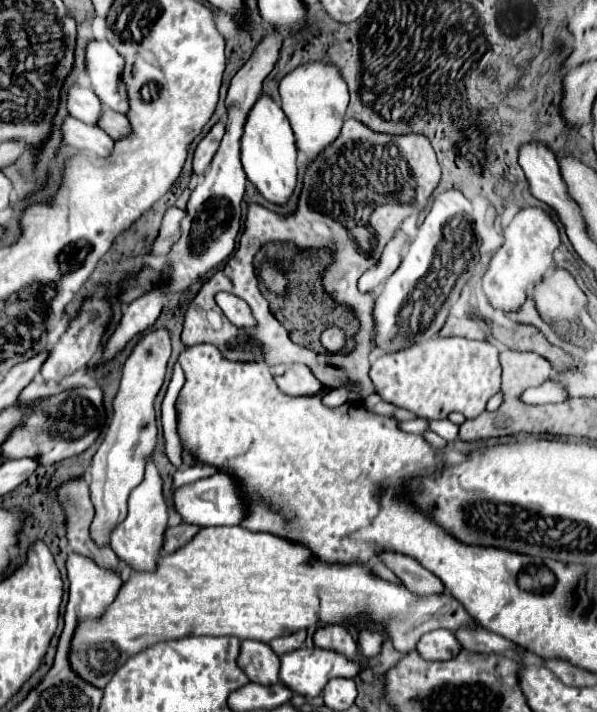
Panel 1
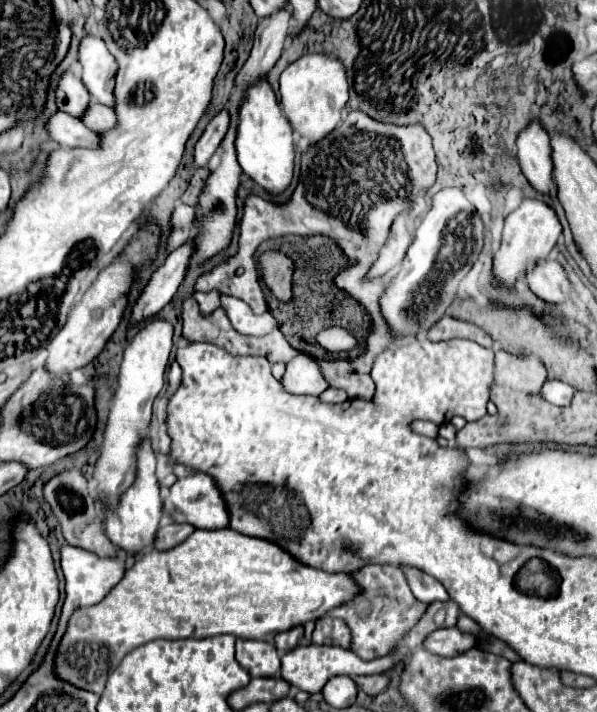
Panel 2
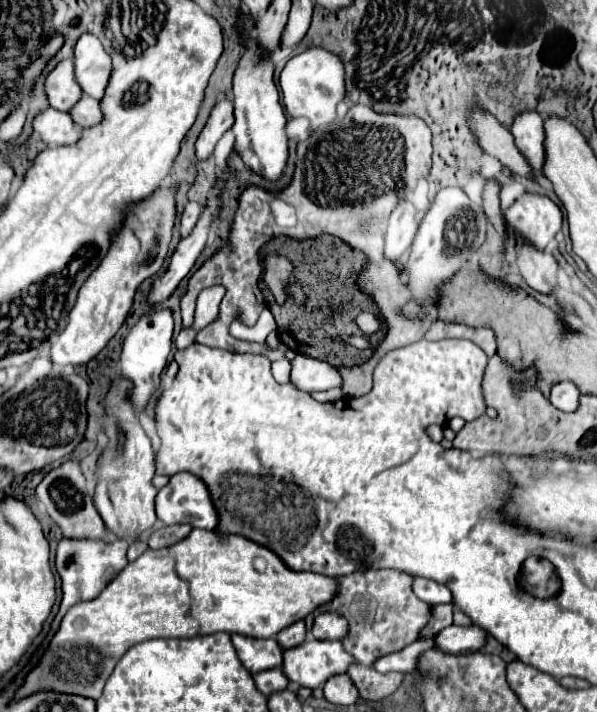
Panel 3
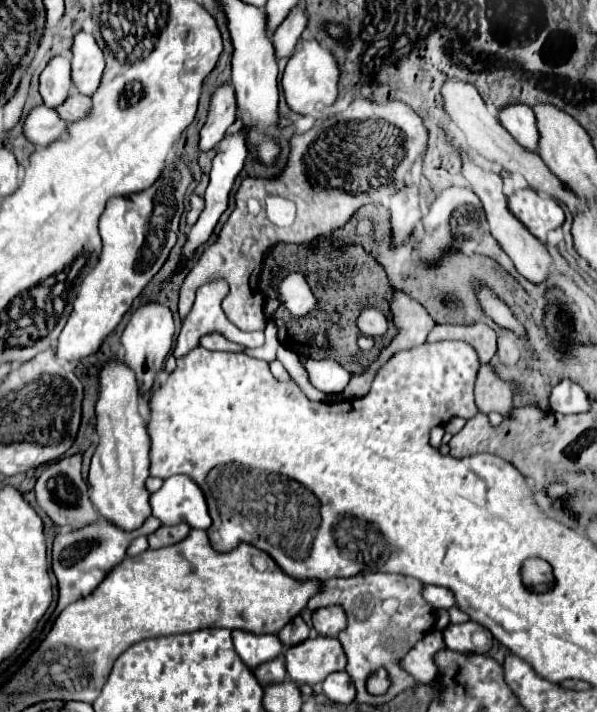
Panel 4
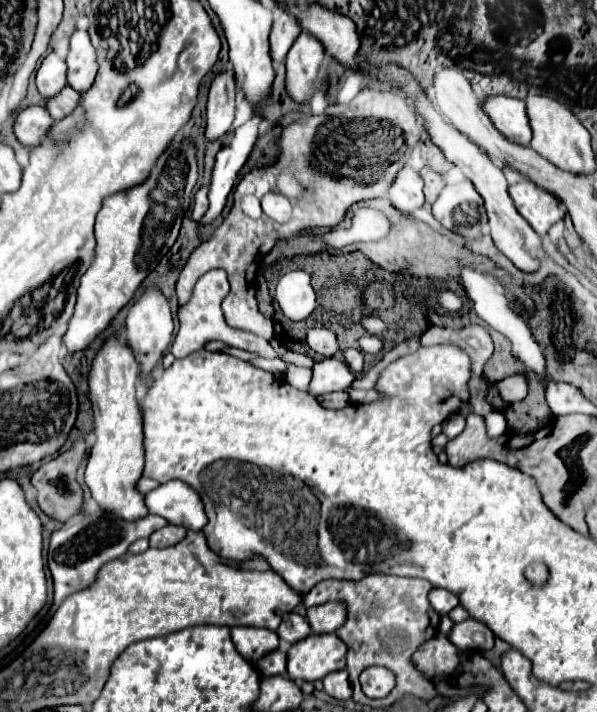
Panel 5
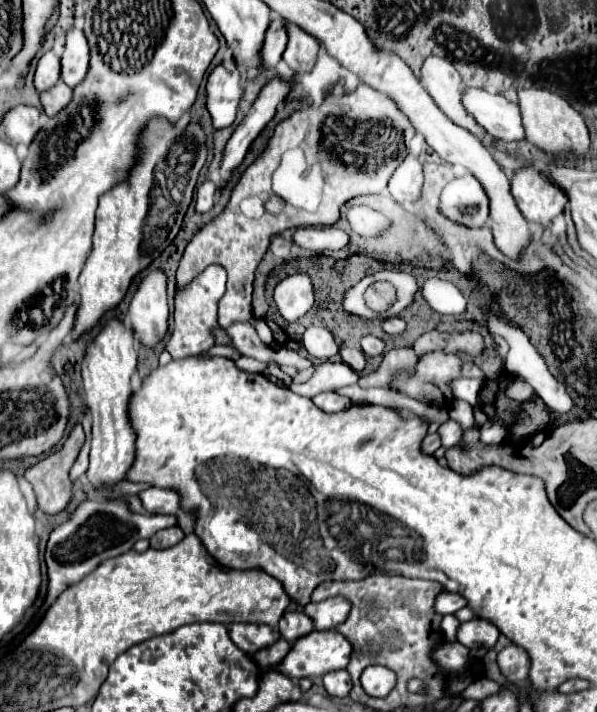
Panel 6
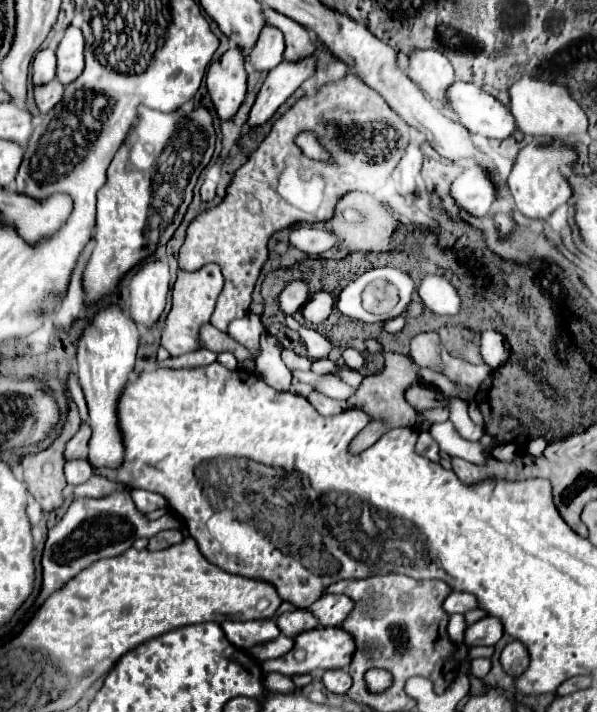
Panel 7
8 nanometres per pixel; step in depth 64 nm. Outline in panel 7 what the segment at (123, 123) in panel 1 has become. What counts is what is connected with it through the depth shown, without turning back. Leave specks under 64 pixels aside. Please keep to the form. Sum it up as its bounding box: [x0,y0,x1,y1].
[34,80,64,114]

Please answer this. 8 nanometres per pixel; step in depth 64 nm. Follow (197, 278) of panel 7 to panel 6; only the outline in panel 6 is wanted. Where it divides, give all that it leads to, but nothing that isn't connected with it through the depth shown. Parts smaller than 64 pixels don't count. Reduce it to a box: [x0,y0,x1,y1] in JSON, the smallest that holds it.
[166,266,226,358]

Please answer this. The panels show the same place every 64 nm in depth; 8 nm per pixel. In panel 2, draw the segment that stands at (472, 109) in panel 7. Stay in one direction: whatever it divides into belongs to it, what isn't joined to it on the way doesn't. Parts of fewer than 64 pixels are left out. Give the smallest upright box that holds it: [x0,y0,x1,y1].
[516,124,556,198]

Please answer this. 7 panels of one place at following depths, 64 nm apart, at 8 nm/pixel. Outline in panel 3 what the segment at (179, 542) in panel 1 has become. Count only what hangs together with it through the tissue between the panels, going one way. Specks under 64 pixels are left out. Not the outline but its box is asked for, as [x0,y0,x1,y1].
[148,524,192,550]

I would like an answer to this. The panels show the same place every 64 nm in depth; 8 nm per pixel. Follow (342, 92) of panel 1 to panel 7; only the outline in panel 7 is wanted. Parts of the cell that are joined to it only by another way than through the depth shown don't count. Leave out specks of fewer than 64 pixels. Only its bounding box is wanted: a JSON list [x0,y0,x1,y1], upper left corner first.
[264,6,316,60]

